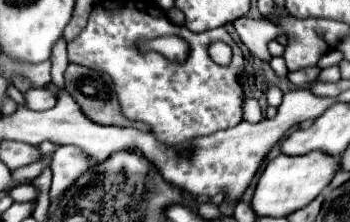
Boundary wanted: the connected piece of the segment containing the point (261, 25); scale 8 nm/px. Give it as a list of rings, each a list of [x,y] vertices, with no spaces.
[[[241,17],[233,23],[233,27],[253,57],[257,57],[265,63],[271,61],[271,53],[267,51],[267,43],[271,39],[275,39],[277,35],[283,35],[283,31],[279,27],[271,25],[271,21],[265,17],[261,17],[261,19]]]

